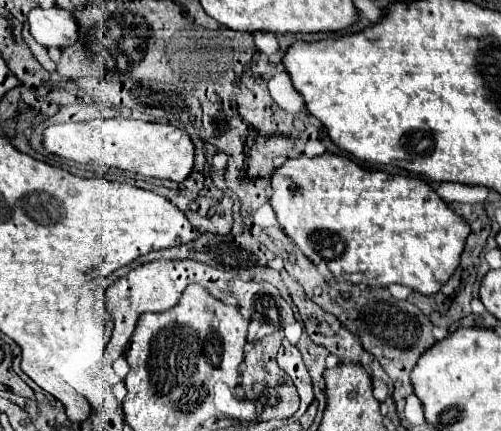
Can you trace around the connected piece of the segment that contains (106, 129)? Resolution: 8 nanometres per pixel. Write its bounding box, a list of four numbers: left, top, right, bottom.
[43,119,195,181]

